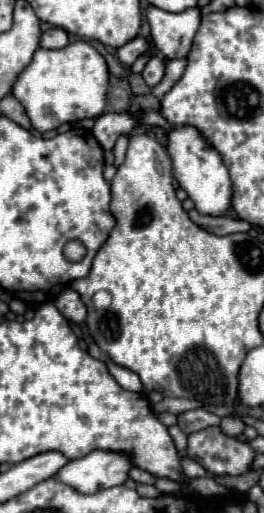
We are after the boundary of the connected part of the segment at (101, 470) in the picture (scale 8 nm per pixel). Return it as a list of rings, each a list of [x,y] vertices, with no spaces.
[[[90,452],[88,456],[70,460],[58,478],[82,494],[94,494],[102,488],[124,484],[130,476],[130,460],[118,452]]]

